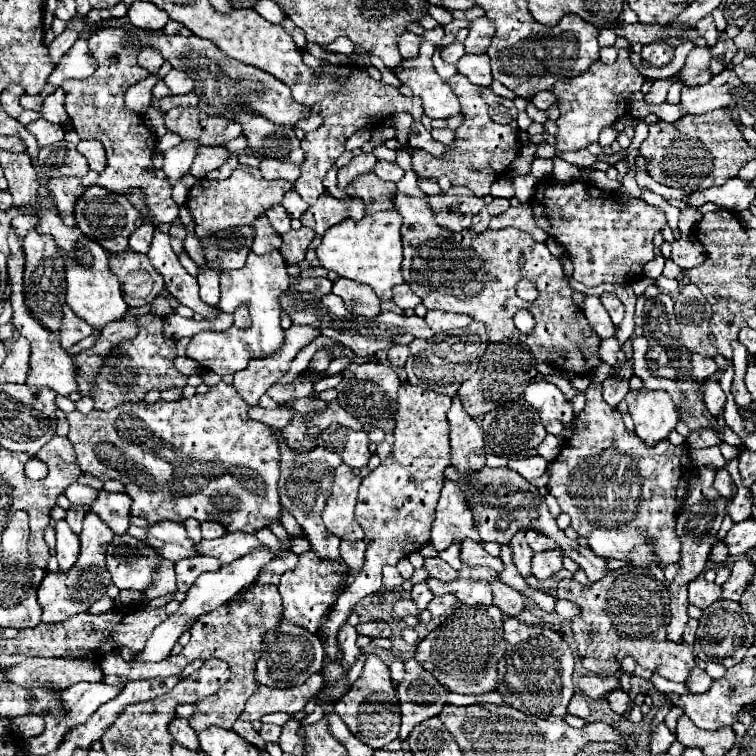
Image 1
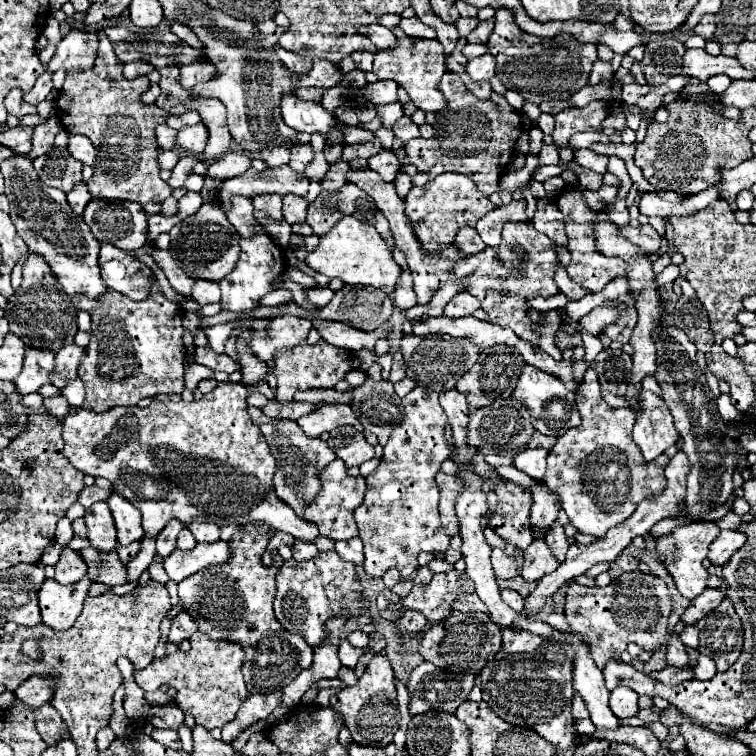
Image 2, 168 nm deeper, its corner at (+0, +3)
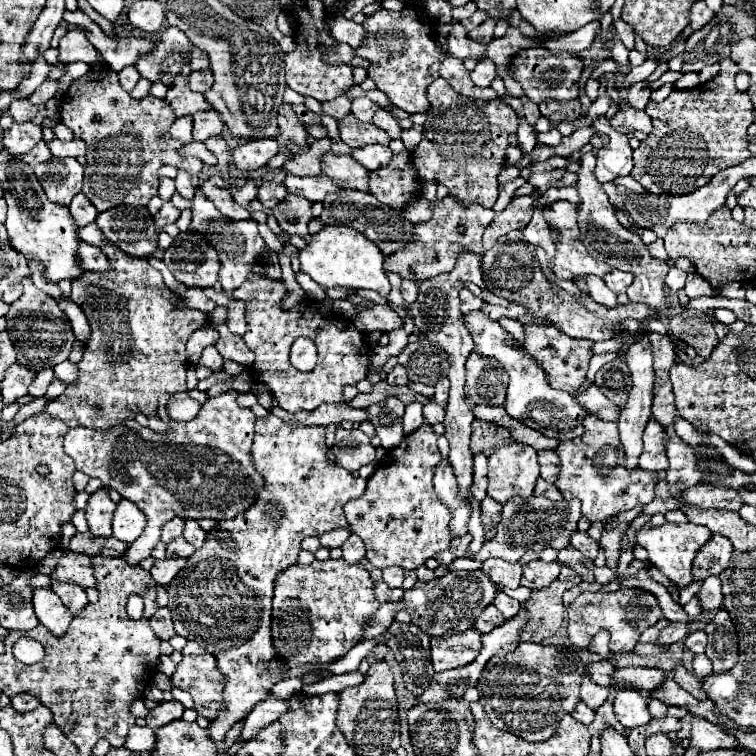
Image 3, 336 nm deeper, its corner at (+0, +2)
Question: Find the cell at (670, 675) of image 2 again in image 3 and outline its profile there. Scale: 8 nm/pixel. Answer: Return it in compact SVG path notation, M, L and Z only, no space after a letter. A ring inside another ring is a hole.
M622 668L616 672L616 680L628 680L628 684L636 684L636 688L654 690L664 684L666 672L660 668Z

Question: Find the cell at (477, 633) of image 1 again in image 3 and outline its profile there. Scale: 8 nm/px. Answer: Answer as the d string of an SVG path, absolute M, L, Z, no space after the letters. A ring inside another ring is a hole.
M468 628L464 632L450 632L440 638L432 638L430 654L436 672L458 668L476 660L482 648L482 634L476 628Z

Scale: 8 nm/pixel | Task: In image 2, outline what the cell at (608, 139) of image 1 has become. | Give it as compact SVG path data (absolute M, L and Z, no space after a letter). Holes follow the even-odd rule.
M596 132L574 133L574 135L568 139L568 143L570 143L574 149L589 149L590 145L592 145L594 141L600 141L600 143L610 143L610 139L608 139L604 133Z

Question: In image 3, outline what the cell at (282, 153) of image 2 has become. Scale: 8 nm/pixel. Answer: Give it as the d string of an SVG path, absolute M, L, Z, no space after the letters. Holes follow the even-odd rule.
M264 138L264 140L250 140L238 148L234 148L234 164L238 170L258 170L268 164L272 156L278 154L278 144L274 138Z

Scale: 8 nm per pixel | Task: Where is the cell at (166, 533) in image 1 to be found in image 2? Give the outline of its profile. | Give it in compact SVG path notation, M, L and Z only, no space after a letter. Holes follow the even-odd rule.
M172 519L162 531L160 531L160 535L158 535L158 539L156 539L156 551L162 555L162 557L166 557L166 555L170 555L174 549L176 549L176 537L178 537L178 533L182 531L182 523L180 521L176 521L176 519Z

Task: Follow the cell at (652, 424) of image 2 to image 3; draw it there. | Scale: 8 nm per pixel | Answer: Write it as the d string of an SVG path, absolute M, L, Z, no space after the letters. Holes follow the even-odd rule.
M650 418L644 430L644 452L638 460L638 466L644 470L666 470L666 432L656 418Z

